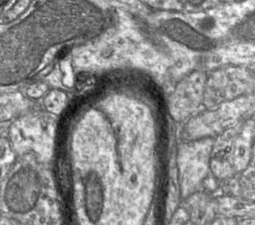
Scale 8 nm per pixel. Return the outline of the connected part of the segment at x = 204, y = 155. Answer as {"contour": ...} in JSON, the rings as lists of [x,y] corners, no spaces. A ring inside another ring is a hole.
{"contour":[[[213,137],[198,140],[179,140],[177,167],[181,200],[202,189],[203,180],[210,174],[210,157]]]}

